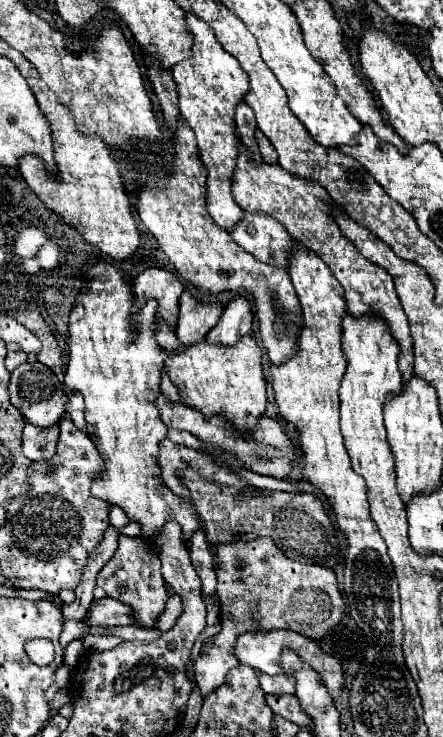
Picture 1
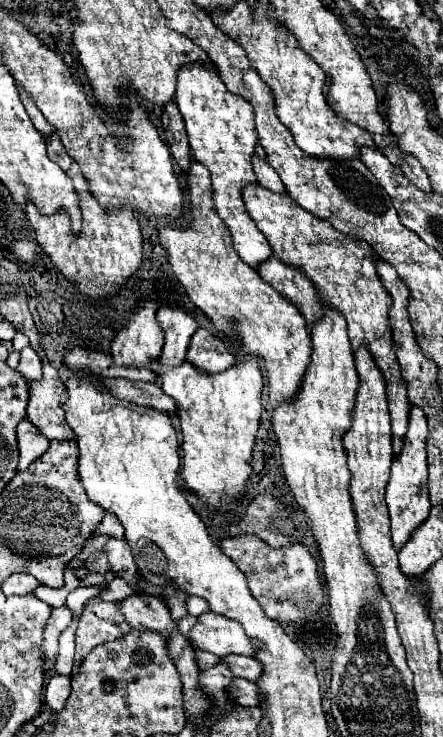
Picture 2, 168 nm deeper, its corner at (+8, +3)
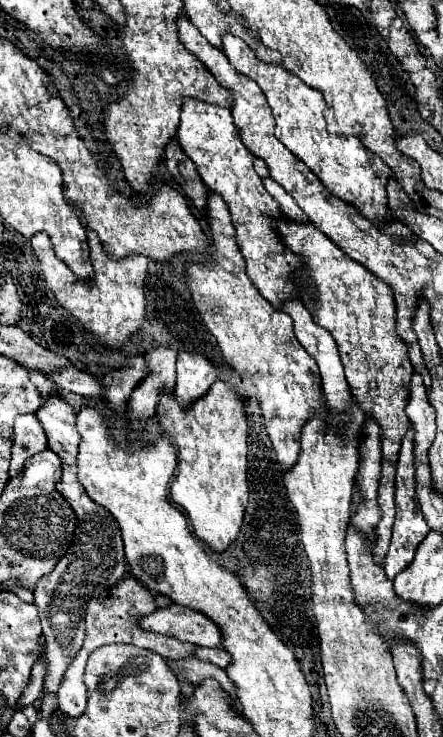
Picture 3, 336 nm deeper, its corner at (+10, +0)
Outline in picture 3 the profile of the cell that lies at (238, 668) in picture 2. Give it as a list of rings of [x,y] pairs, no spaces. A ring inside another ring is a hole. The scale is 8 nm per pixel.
[[[198,647],[196,649],[196,655],[200,661],[208,661],[220,669],[226,669],[230,663],[232,663],[232,657],[228,651],[224,649],[206,649],[206,647]]]

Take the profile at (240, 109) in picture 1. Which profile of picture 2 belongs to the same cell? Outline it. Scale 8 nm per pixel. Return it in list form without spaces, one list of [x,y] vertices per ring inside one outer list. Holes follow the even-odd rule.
[[[254,156],[254,158],[252,158],[252,166],[254,166],[254,172],[256,172],[256,176],[258,176],[258,182],[260,182],[264,188],[268,188],[268,190],[272,190],[272,192],[276,192],[276,194],[284,194],[284,192],[286,192],[282,180],[280,180],[280,176],[270,168],[268,162],[262,162],[258,156]]]

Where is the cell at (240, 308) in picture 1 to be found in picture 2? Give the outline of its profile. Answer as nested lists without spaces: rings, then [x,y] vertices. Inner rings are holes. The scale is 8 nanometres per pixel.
[[[198,330],[190,340],[186,362],[190,362],[200,372],[218,374],[230,368],[236,360],[230,342],[224,342],[206,330]]]

